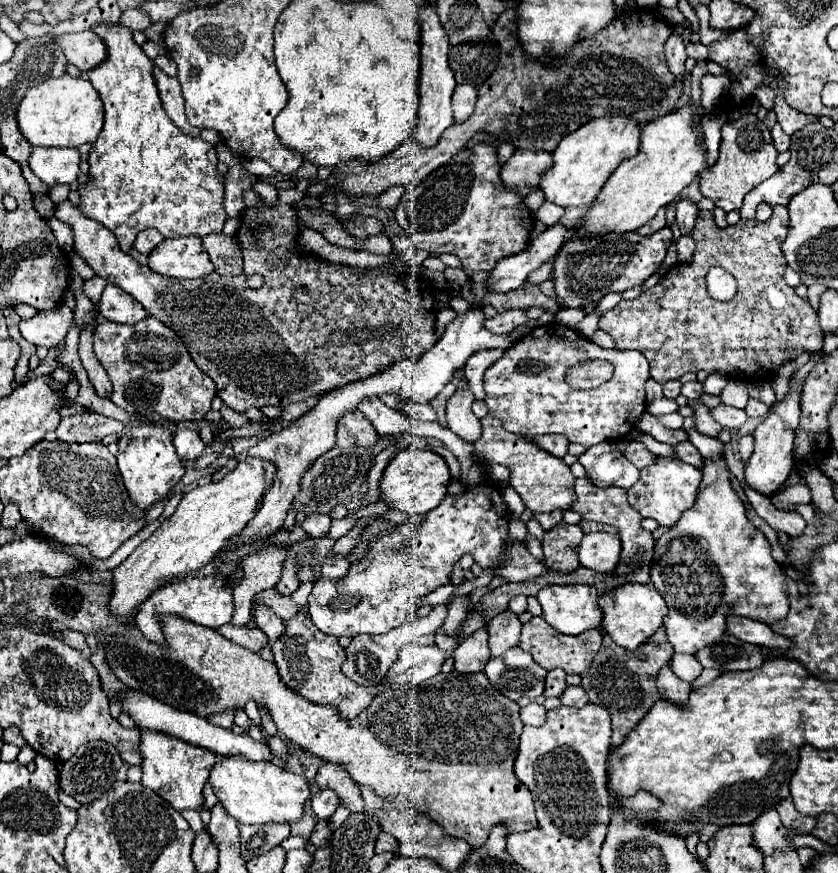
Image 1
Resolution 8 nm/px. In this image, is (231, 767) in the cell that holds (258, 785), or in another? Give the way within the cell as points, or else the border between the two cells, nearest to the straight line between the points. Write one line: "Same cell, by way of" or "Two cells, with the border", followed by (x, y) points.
Same cell, by way of (249, 788)

